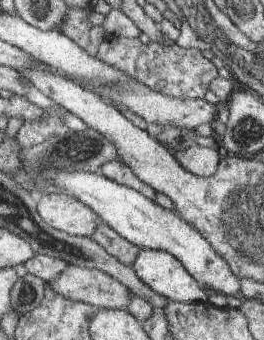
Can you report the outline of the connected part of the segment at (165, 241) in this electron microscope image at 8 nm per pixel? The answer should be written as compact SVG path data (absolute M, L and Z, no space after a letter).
M57 170L54 172L52 184L64 188L69 195L85 202L105 223L134 245L167 251L179 258L189 274L211 293L221 293L227 298L241 297L242 282L233 271L232 265L215 250L209 238L205 238L193 224L183 219L177 210L165 209L155 200L149 200L139 190L119 184L101 173Z

